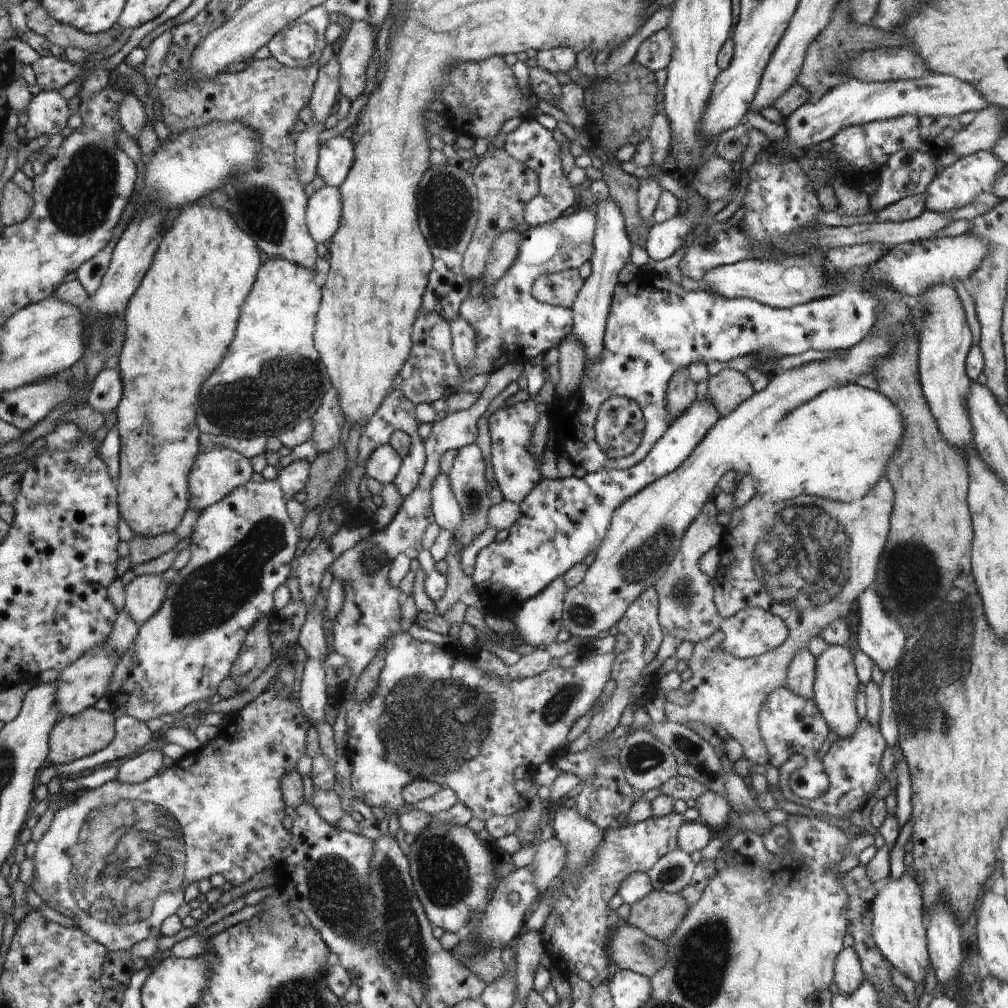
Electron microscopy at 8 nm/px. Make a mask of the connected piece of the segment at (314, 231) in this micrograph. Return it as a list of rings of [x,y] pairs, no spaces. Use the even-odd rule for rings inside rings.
[[[323,186],[308,200],[306,215],[308,234],[314,242],[328,243],[340,226],[340,190],[334,186]]]

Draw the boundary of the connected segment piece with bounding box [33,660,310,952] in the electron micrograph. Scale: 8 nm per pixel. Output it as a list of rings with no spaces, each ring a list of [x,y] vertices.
[[[292,660],[287,664],[287,668],[276,678],[276,682],[256,696],[243,709],[236,712],[235,717],[228,721],[227,727],[224,727],[210,744],[198,751],[188,753],[170,768],[163,769],[161,774],[142,782],[142,784],[122,782],[118,777],[99,788],[84,790],[81,796],[76,794],[76,800],[70,806],[60,808],[55,814],[50,828],[37,844],[35,854],[38,876],[36,876],[36,885],[33,886],[33,889],[43,901],[60,914],[64,914],[66,918],[76,920],[81,930],[90,934],[96,942],[102,942],[109,951],[131,952],[139,942],[144,942],[150,937],[163,936],[164,922],[176,915],[182,904],[187,903],[186,891],[196,880],[213,878],[216,874],[224,874],[226,878],[234,880],[243,880],[245,876],[249,874],[254,876],[272,864],[276,866],[284,848],[290,846],[291,838],[290,832],[286,834],[286,830],[282,826],[284,802],[282,802],[283,792],[280,790],[280,784],[282,784],[286,770],[296,768],[296,762],[304,756],[306,732],[310,730],[310,724],[306,720],[306,715],[301,711],[299,702],[294,702],[291,698],[292,690],[294,690],[294,667]]]

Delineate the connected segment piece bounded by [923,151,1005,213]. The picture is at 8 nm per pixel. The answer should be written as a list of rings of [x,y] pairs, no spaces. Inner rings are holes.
[[[980,151],[959,158],[951,166],[940,170],[926,188],[923,194],[927,203],[927,210],[936,213],[954,212],[958,208],[970,204],[981,192],[989,193],[992,191],[992,186],[994,186],[996,178],[1000,178],[1000,172],[1004,166],[1005,164],[1000,162],[990,151]]]

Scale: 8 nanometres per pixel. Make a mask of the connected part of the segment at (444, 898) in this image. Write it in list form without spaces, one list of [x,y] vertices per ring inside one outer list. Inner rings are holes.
[[[446,811],[430,814],[430,824],[416,834],[407,858],[414,894],[428,921],[432,926],[456,933],[472,916],[487,911],[499,882],[490,860],[492,852],[467,825],[450,824],[448,816]]]

